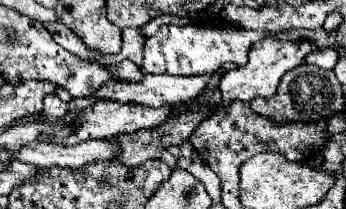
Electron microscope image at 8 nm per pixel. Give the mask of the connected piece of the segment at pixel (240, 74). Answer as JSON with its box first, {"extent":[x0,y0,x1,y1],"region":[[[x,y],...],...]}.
{"extent":[213,39,317,111],"region":[[[263,39],[261,43],[257,43],[257,47],[253,47],[253,51],[249,53],[249,61],[229,73],[225,73],[219,81],[219,91],[221,91],[221,101],[213,107],[213,111],[229,107],[235,99],[249,103],[255,97],[271,97],[277,91],[279,79],[293,67],[299,67],[303,63],[303,57],[309,51],[315,51],[317,47],[309,47],[309,43],[299,43],[297,47],[293,47],[293,43],[271,43],[271,39]]]}

